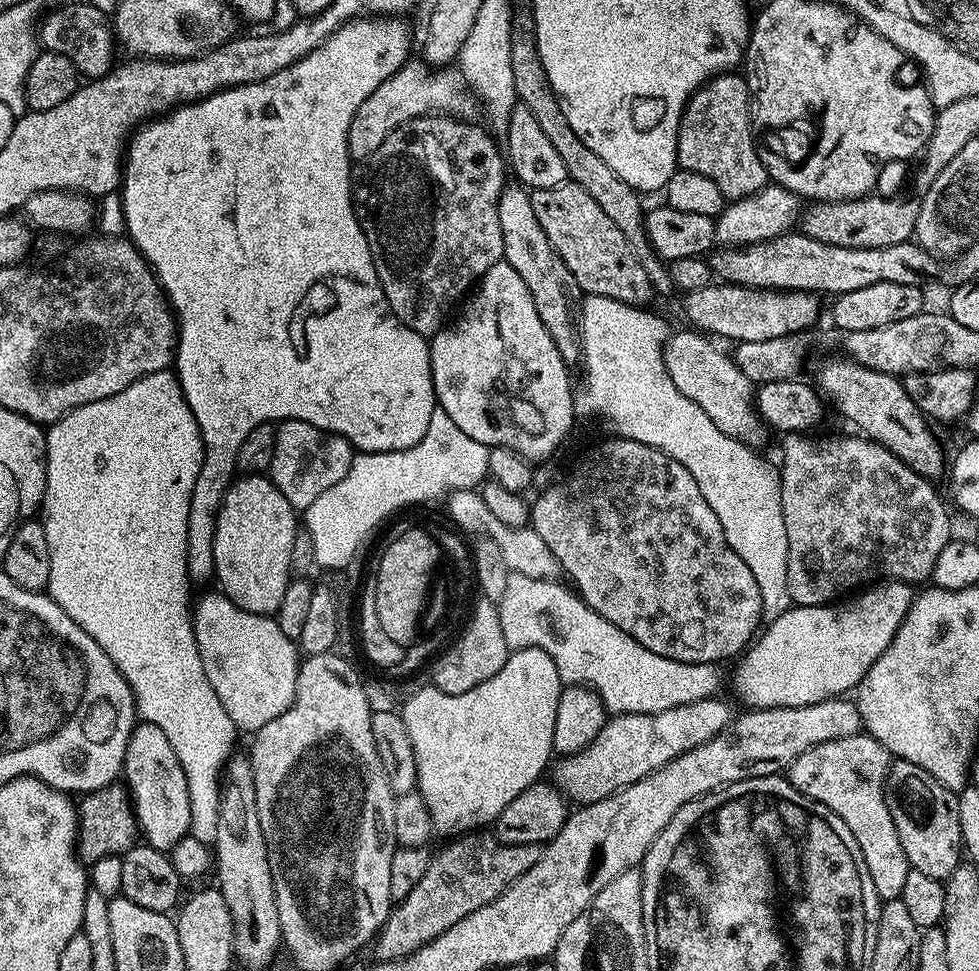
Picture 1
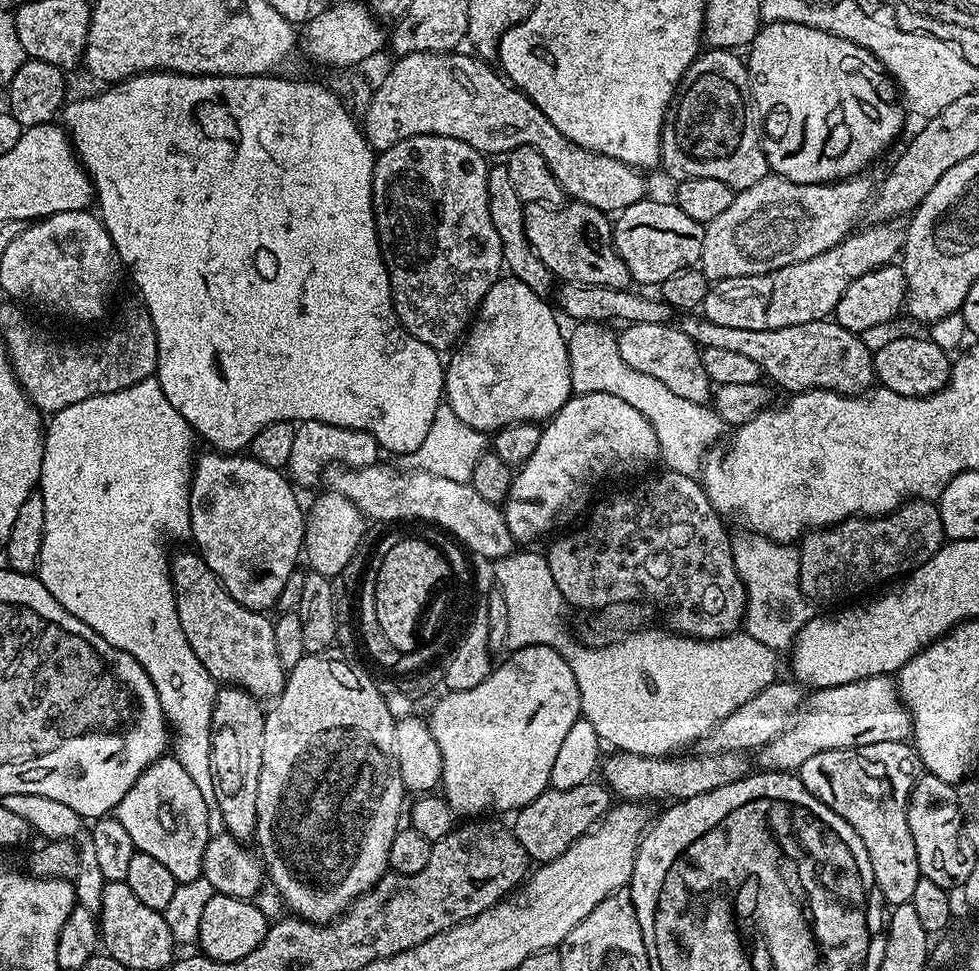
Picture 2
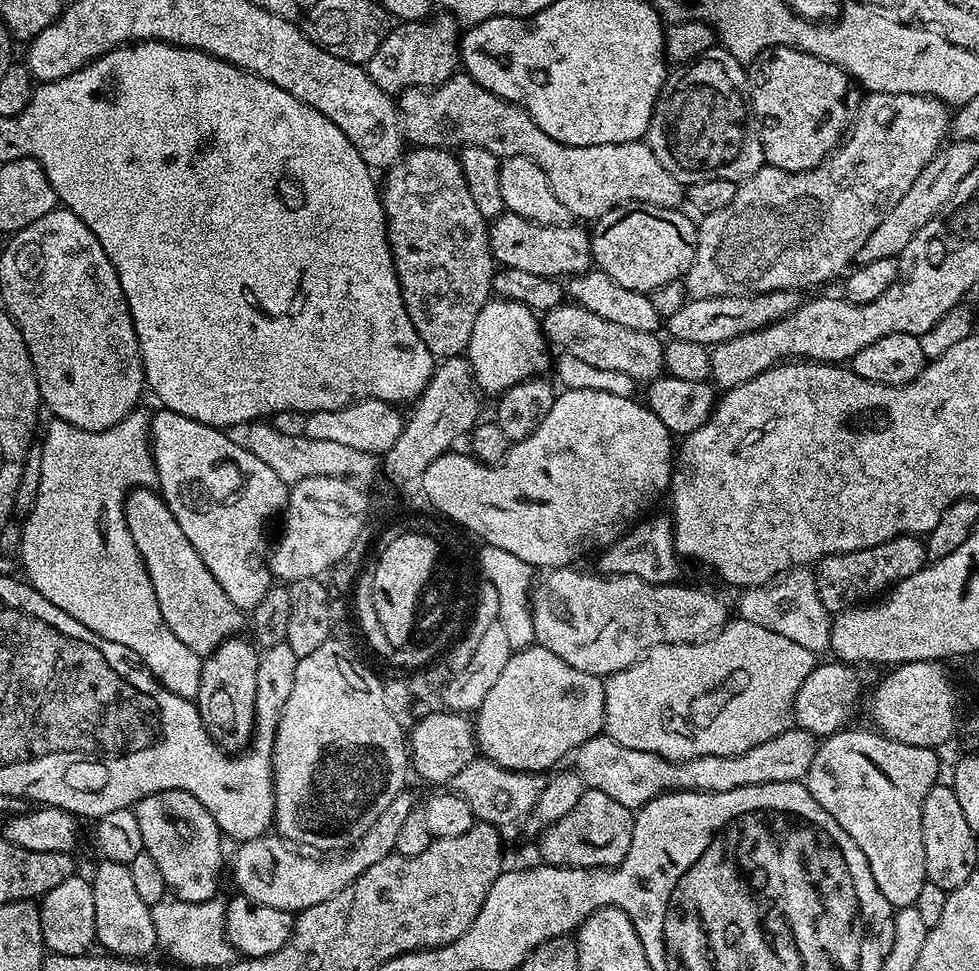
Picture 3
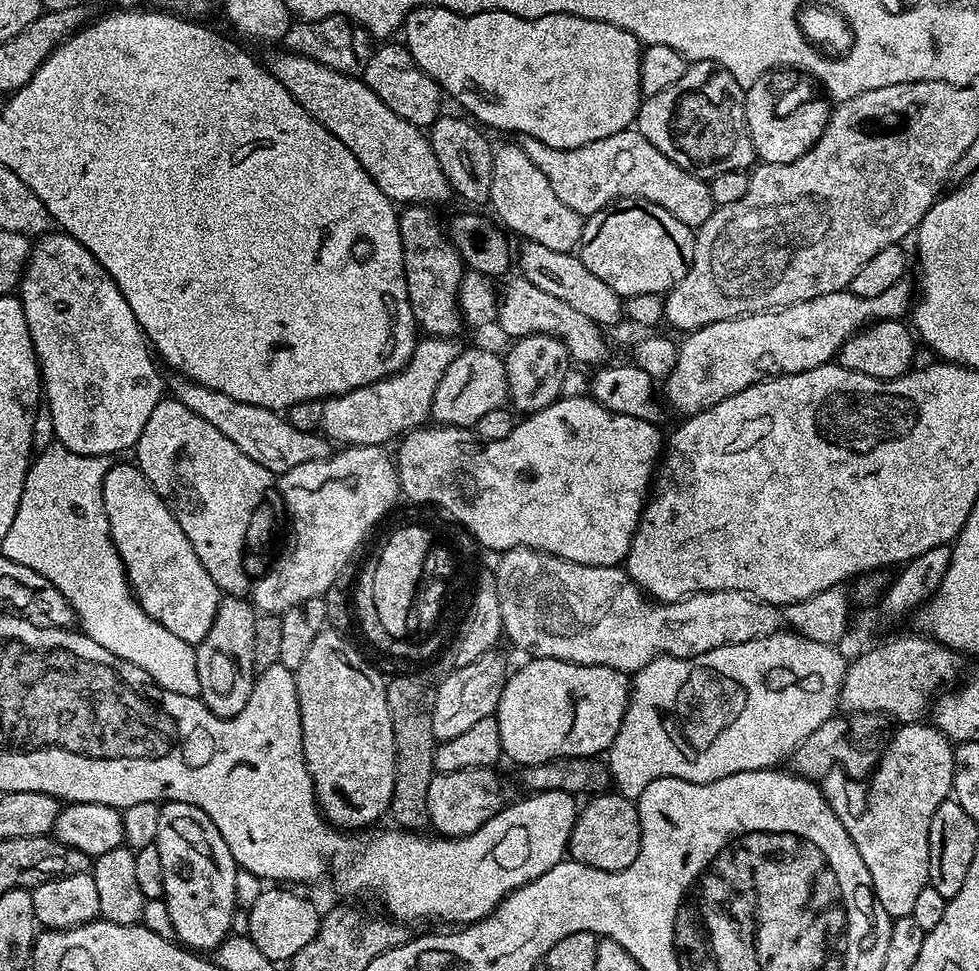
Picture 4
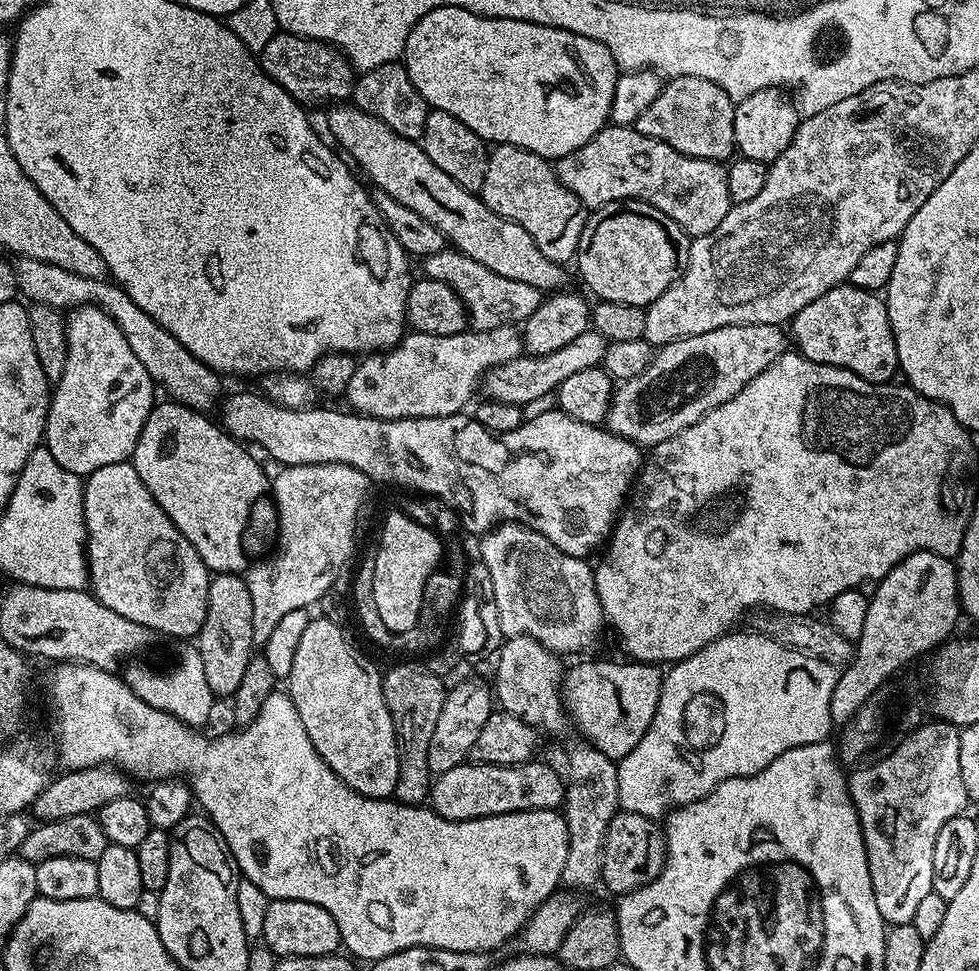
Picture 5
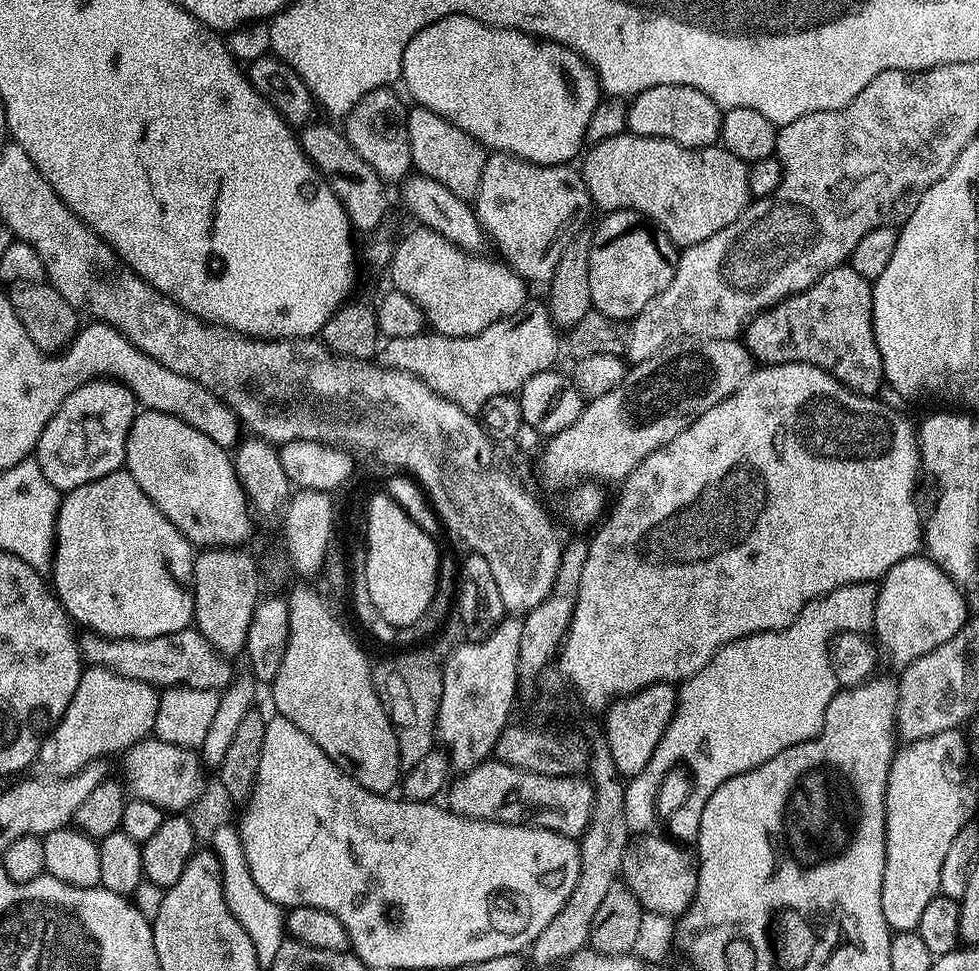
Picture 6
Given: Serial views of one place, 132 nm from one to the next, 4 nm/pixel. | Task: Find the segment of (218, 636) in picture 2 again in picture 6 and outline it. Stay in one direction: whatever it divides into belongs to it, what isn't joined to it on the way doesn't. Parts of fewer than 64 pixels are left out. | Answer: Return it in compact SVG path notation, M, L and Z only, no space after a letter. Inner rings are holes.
M126 470L111 472L94 482L86 482L77 488L67 489L63 493L60 509L56 515L56 546L52 553L52 566L50 569L50 584L54 589L61 606L68 611L77 625L85 624L85 629L91 630L97 636L109 636L111 640L121 640L122 638L158 638L162 634L174 634L178 630L189 627L193 623L194 602L192 601L191 591L184 588L176 581L176 576L172 572L191 573L194 563L194 548L189 544L188 539L173 526L170 518L158 510L150 502L146 490L134 482L134 478Z

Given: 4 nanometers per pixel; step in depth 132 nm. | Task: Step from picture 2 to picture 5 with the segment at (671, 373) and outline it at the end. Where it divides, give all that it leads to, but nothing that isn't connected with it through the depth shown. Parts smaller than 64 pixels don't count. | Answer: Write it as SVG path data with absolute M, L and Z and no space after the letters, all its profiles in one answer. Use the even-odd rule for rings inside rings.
M445 250L433 256L423 257L423 275L430 280L437 280L450 285L463 302L468 312L468 319L475 331L494 330L503 324L523 325L534 310L542 302L542 294L534 286L526 286L526 282L514 282L514 278L502 278L502 274L494 274L494 270L486 270L474 258L466 258L461 252Z

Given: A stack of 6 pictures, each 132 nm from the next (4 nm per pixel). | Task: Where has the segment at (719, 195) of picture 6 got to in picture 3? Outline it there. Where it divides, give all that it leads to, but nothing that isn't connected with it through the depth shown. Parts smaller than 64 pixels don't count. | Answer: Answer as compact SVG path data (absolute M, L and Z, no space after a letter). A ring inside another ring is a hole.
M457 74L441 84L439 88L433 89L430 93L424 90L410 90L401 95L398 100L399 107L402 109L402 127L407 139L413 145L422 148L442 148L447 149L448 143L455 146L467 146L474 144L482 146L482 150L490 150L490 154L501 158L506 156L525 156L534 161L546 174L546 182L550 182L550 190L554 190L554 198L570 210L574 218L580 216L587 222L594 222L602 214L606 214L614 206L628 204L632 200L646 202L654 206L663 208L681 207L686 200L686 188L681 184L662 162L650 150L647 142L631 140L621 144L599 144L598 146L570 146L550 138L534 118L524 108L516 104L509 104L508 101L499 96L487 92L485 88L477 84L471 76L467 74Z

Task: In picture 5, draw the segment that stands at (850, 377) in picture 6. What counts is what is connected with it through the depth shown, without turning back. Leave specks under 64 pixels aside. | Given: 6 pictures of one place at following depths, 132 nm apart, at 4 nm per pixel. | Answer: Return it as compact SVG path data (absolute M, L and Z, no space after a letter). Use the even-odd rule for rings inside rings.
M850 283L834 286L822 298L814 298L810 306L802 306L790 321L790 340L795 351L810 362L838 366L850 370L871 384L895 381L900 363L894 346L894 334L883 295L855 288Z

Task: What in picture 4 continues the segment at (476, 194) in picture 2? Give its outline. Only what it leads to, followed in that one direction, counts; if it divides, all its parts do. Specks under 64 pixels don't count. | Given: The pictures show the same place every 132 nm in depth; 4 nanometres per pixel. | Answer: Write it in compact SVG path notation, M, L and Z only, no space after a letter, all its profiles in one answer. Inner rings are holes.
M414 204L399 213L408 301L421 333L456 338L462 329L458 294L466 269L464 260L448 238L445 225L442 220L440 224L432 212L435 211L431 207Z

